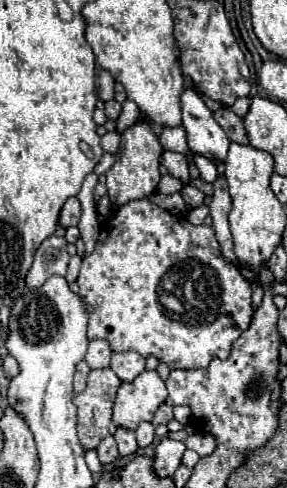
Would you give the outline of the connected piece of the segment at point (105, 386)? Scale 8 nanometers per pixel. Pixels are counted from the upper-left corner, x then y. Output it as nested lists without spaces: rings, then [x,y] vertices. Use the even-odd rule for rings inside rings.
[[[109,367],[93,369],[89,373],[89,377],[87,377],[87,389],[83,393],[75,395],[73,401],[75,401],[77,409],[79,409],[79,423],[77,423],[77,427],[79,427],[79,441],[81,441],[81,445],[85,449],[95,449],[101,443],[103,437],[115,433],[115,423],[111,419],[111,415],[113,415],[111,409],[113,409],[115,393],[117,393],[119,385],[121,385],[121,379]]]

